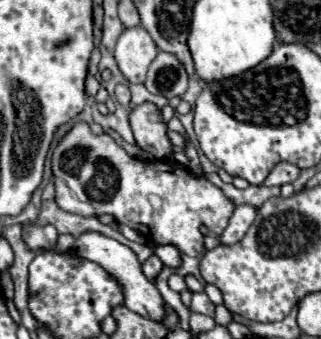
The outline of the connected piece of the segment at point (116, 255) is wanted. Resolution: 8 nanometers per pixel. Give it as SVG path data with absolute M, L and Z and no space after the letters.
M84 233L84 235L80 235L76 239L74 251L76 251L76 255L80 255L84 259L90 259L90 261L102 265L110 275L114 275L118 279L118 283L124 287L124 297L126 297L124 305L130 311L134 311L134 313L138 313L142 317L154 319L154 321L164 319L164 315L166 315L166 303L164 303L160 291L156 289L156 285L150 279L144 277L142 265L136 259L136 253L130 247L126 247L126 245L122 245L122 243L118 243L118 241L110 239L110 237L104 237L100 233Z

